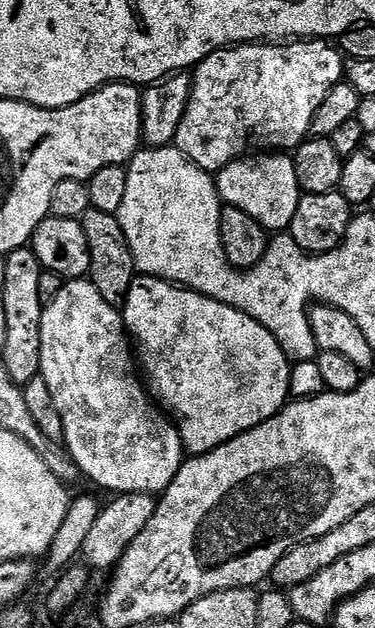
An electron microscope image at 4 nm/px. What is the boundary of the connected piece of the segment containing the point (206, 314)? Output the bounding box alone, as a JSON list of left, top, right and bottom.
[120,275,292,454]

